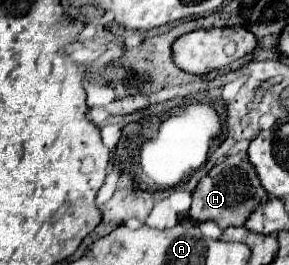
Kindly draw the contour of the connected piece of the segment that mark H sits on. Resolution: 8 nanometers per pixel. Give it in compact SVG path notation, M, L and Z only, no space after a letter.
M235 154L225 158L221 164L215 164L207 176L203 176L193 192L193 204L189 210L189 216L197 222L205 222L205 220L213 220L217 222L223 230L227 226L243 226L245 218L249 218L249 214L267 200L265 188L261 186L261 182L257 182L257 174L253 174L253 166L249 166L247 154Z

